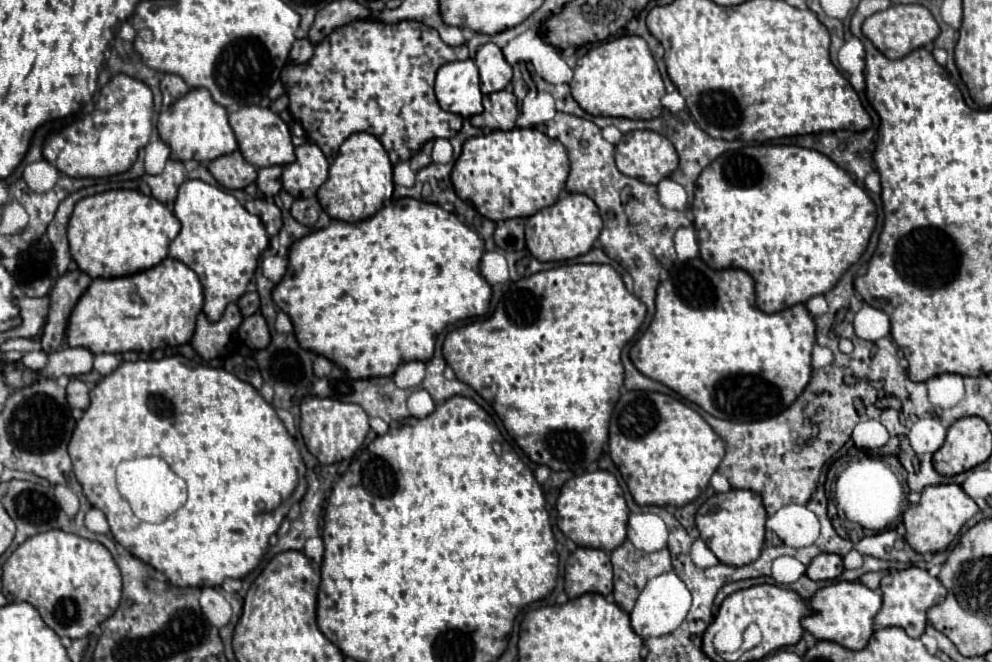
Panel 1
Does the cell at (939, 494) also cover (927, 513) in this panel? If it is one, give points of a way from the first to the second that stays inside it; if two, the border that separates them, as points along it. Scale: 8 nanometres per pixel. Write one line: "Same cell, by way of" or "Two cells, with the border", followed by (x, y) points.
Same cell, by way of (936, 505)

